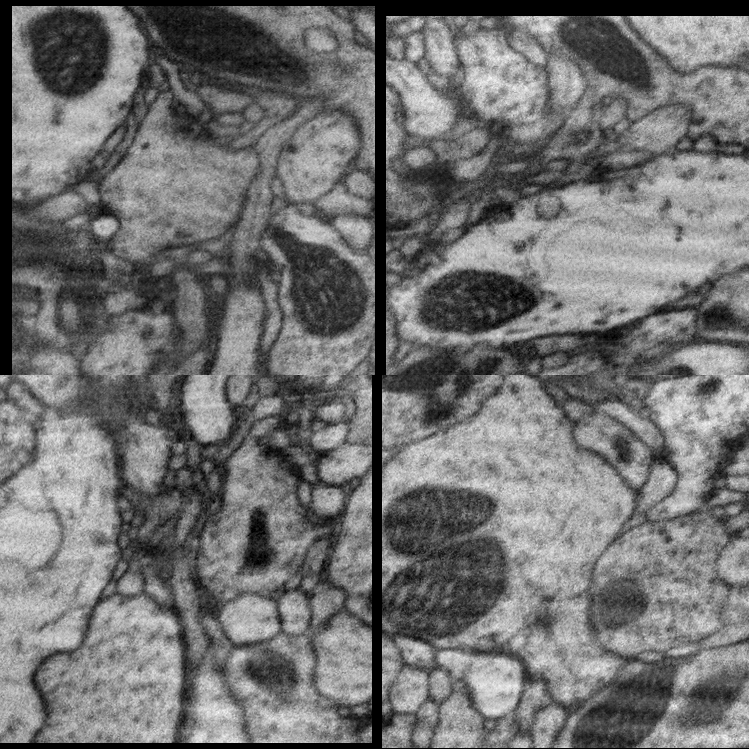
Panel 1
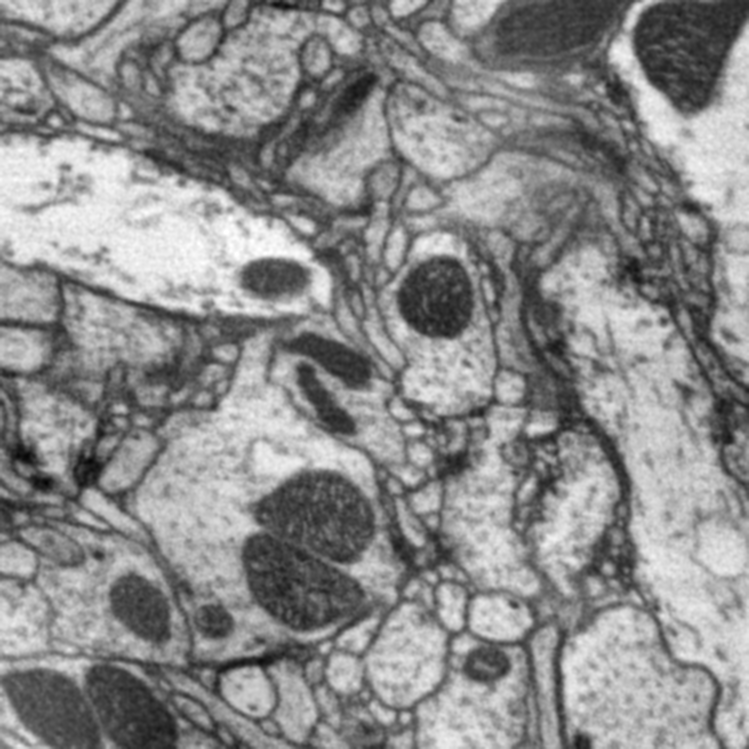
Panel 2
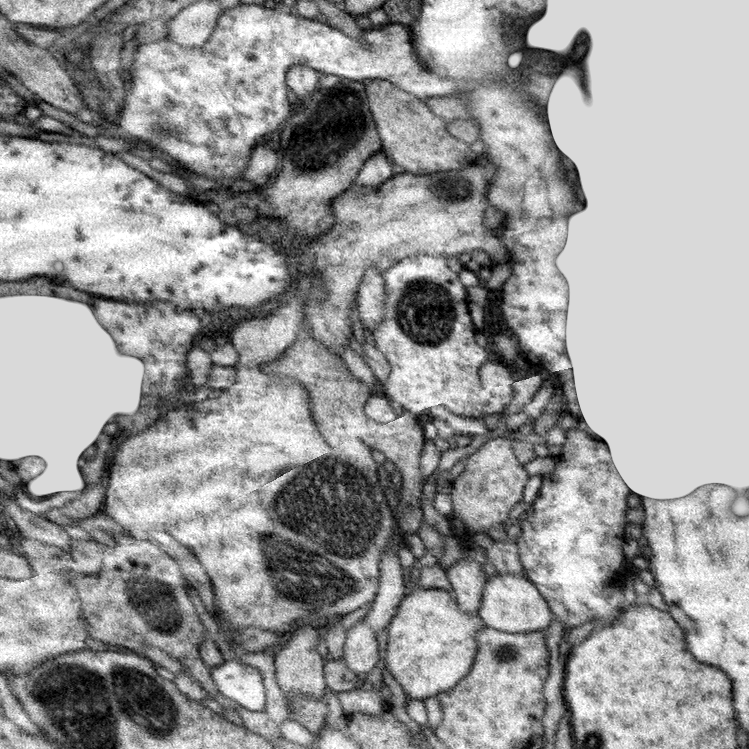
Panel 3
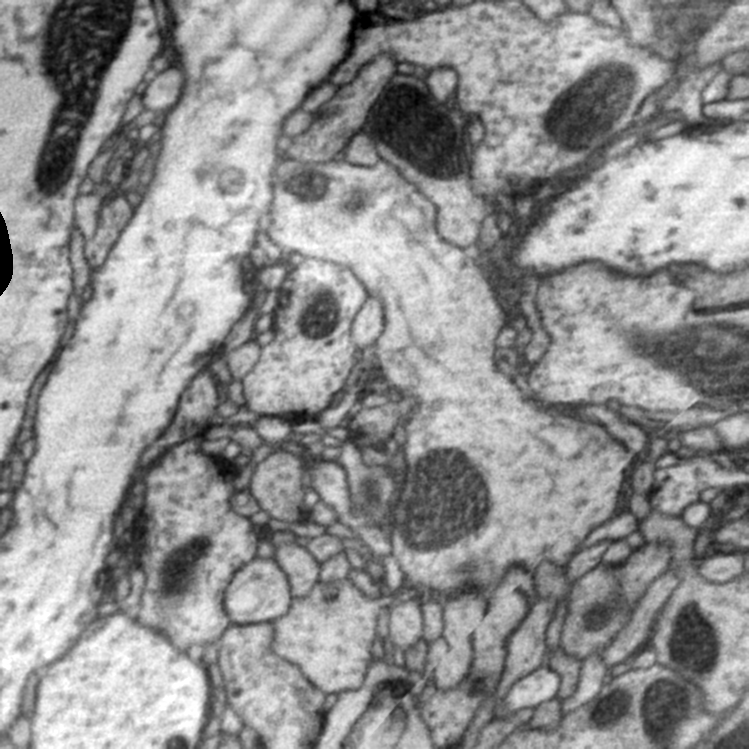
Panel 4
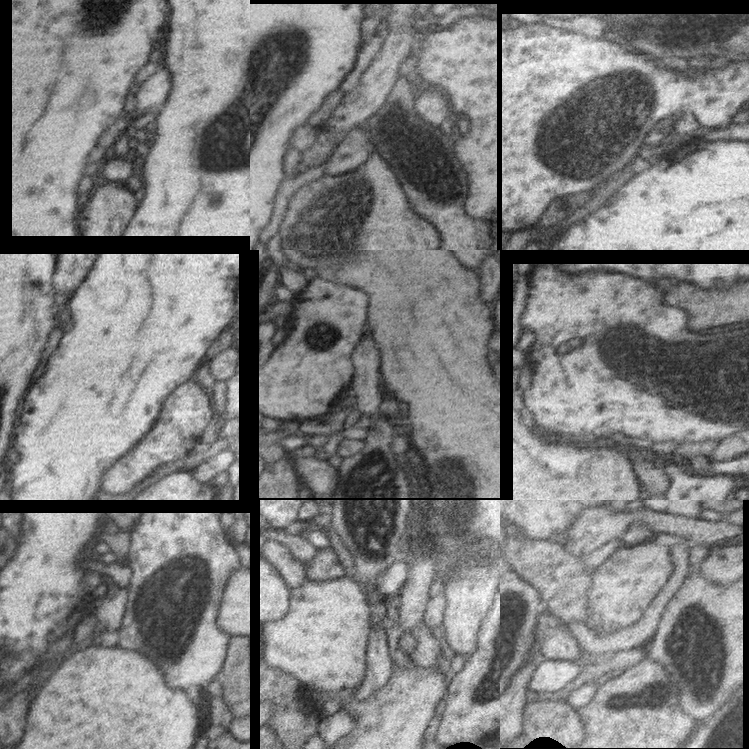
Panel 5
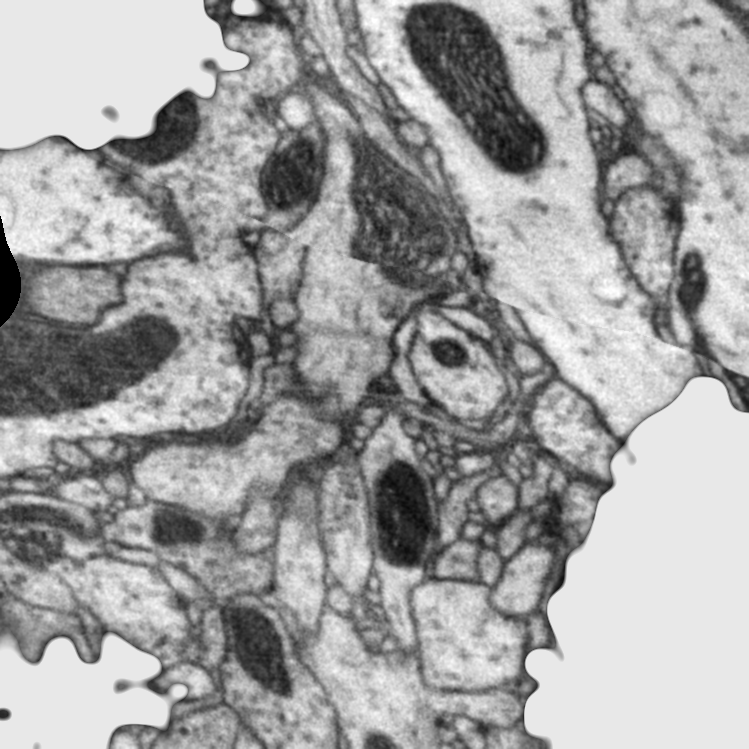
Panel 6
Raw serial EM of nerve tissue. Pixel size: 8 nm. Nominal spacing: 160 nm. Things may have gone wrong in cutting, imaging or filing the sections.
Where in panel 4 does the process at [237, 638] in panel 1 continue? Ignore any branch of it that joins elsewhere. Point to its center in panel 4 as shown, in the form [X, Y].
[258, 593]

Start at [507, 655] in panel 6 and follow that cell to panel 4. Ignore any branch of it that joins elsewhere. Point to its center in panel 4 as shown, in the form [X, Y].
[327, 635]

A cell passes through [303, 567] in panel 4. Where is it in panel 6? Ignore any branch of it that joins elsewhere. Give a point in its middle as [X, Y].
[511, 536]

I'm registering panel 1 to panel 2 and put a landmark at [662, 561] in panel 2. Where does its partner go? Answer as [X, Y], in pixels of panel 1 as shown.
[83, 555]

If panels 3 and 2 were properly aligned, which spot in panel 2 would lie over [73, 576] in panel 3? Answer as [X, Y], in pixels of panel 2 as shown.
[59, 581]

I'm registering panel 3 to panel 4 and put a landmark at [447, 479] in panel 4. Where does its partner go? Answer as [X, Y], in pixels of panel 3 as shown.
[322, 481]

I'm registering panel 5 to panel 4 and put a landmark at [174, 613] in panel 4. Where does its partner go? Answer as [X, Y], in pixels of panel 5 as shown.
[167, 633]

